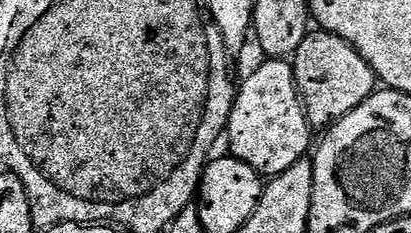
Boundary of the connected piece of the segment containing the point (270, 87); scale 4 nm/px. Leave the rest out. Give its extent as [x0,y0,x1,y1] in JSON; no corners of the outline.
[226,59,314,179]

